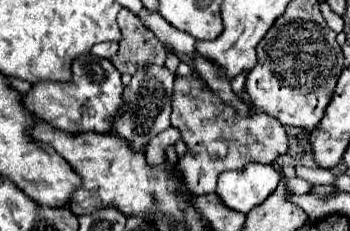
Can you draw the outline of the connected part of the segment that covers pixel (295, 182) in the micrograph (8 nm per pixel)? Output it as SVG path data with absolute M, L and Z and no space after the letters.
M287 179L287 191L289 193L295 193L295 195L303 195L303 193L309 193L313 189L313 183L305 181L305 179Z

